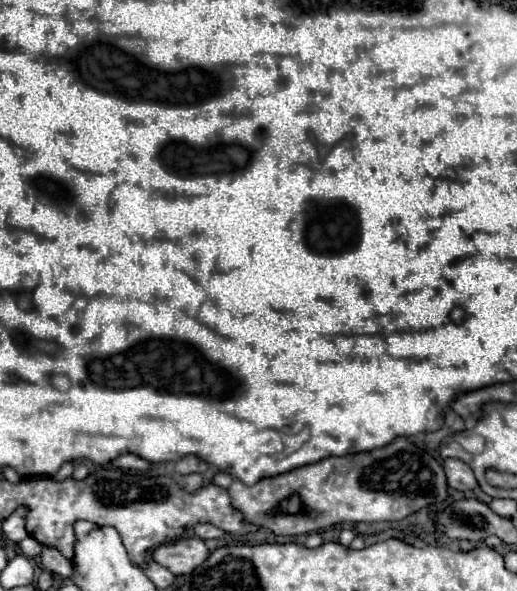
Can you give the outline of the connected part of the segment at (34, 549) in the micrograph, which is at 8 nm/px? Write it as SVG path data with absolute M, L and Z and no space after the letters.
M27 537L27 539L23 539L23 543L19 543L19 547L21 547L21 551L27 555L27 557L37 557L39 553L41 553L41 545L35 541L35 539L31 539L31 537Z

